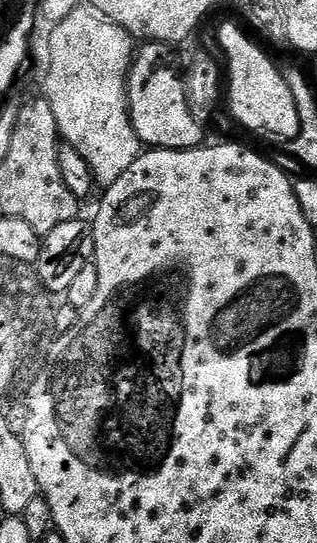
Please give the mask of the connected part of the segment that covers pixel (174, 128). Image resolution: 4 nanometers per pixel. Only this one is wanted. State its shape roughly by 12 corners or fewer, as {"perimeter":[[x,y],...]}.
{"perimeter":[[148,42],[127,75],[127,112],[144,147],[196,150],[204,127],[187,83]]}

